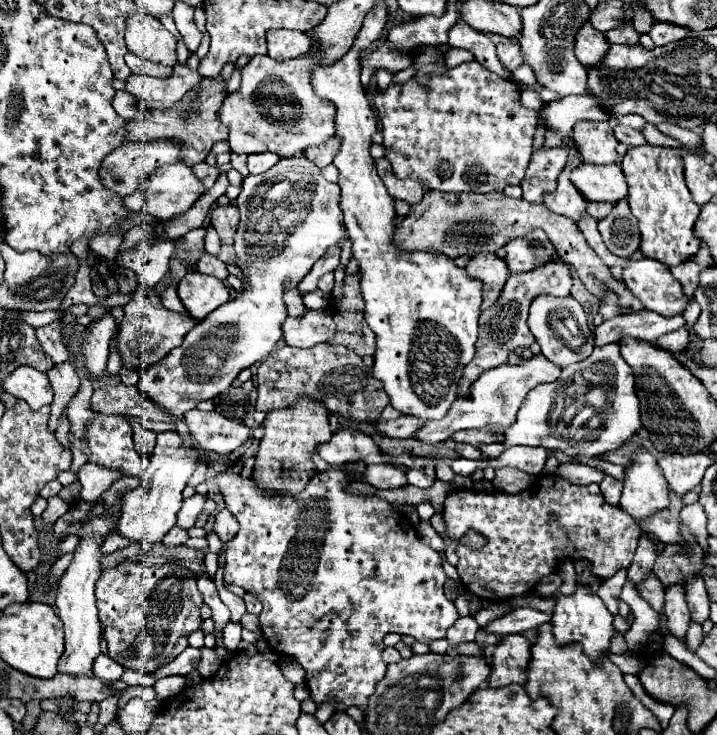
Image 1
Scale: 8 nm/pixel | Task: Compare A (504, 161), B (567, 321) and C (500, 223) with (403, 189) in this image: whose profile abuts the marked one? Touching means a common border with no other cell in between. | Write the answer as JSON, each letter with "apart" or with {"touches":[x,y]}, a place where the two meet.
{"A":{"touches":[402,178]},"B":"apart","C":{"touches":[420,200]}}

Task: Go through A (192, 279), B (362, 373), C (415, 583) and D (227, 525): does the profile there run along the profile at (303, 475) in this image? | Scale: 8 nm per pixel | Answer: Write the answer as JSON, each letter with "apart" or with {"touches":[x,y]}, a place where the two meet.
{"A":"apart","B":{"touches":[301,397]},"C":{"touches":[282,493]},"D":"apart"}

